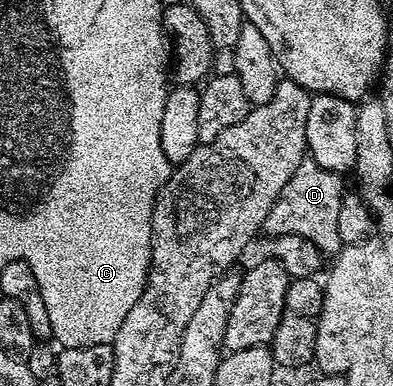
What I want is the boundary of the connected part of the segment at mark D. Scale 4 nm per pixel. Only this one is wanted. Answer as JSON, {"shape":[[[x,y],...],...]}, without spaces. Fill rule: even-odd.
{"shape":[[[305,159],[289,182],[277,195],[273,203],[271,216],[284,217],[279,232],[281,234],[296,234],[310,240],[317,246],[321,254],[335,255],[340,252],[342,246],[338,239],[338,211],[346,192],[345,178],[335,169],[320,164],[319,161]]]}

